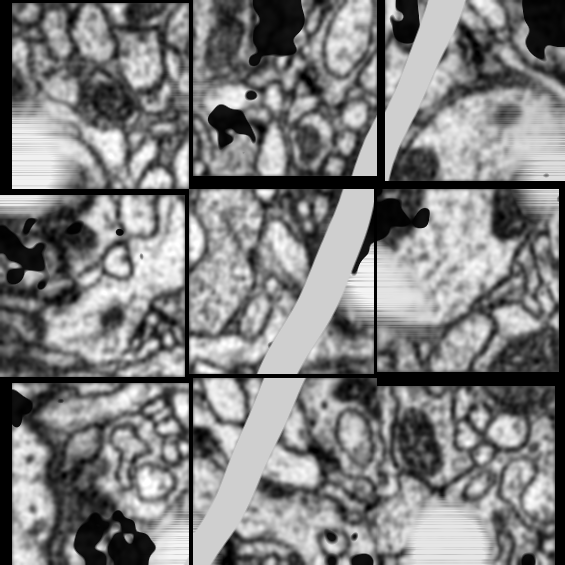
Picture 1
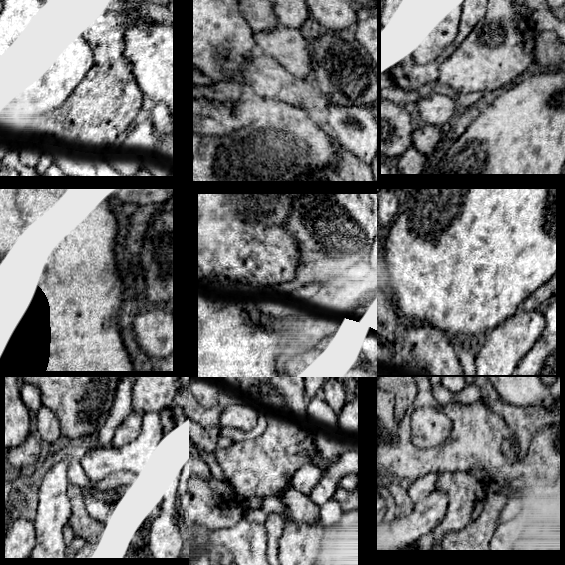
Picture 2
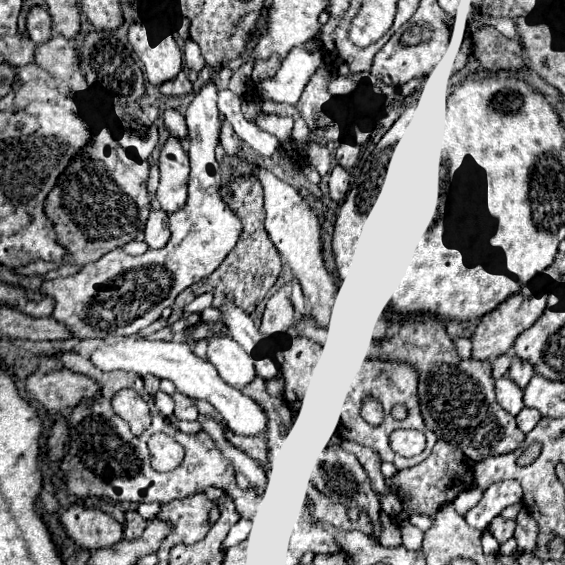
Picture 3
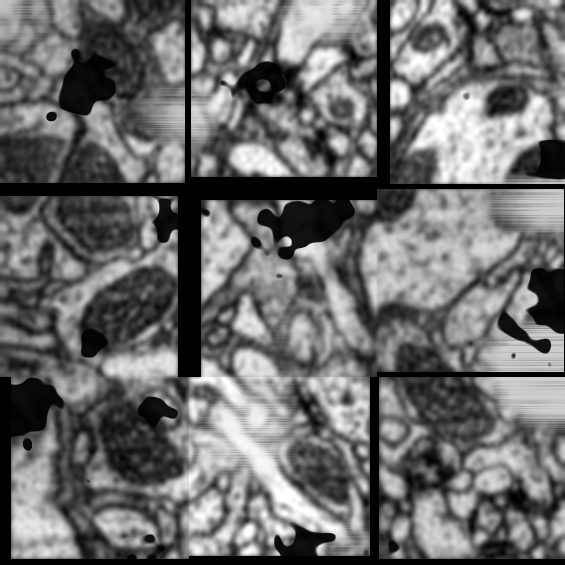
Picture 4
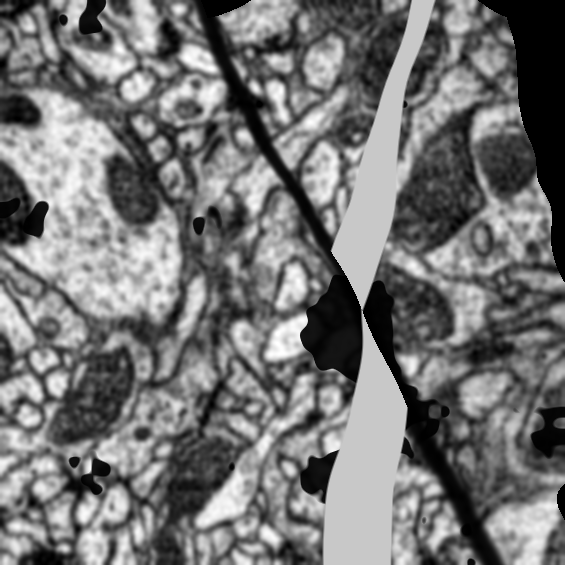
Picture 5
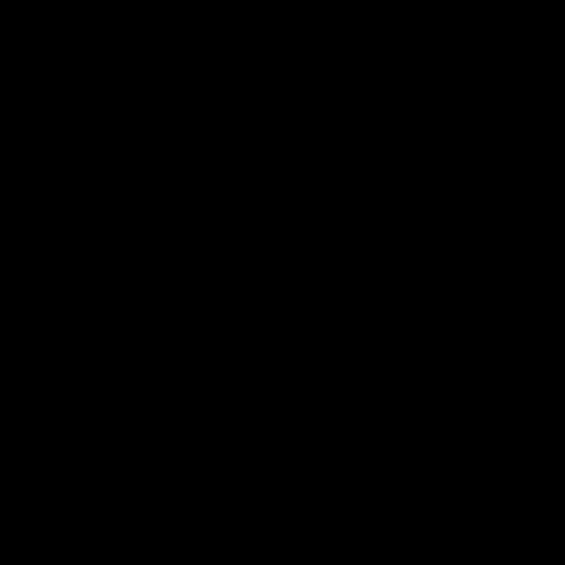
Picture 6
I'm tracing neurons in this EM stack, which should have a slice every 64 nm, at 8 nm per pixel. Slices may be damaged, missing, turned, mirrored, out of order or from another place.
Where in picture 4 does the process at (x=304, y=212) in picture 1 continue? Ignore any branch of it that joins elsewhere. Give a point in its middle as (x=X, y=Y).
(x=338, y=140)

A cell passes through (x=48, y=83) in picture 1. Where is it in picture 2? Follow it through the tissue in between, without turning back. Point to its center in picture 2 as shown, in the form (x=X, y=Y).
(x=286, y=45)

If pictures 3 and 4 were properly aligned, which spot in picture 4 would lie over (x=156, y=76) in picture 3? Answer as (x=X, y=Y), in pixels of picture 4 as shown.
(x=170, y=76)

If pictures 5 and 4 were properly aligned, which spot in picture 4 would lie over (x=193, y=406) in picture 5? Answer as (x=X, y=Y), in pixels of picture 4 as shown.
(x=324, y=403)

